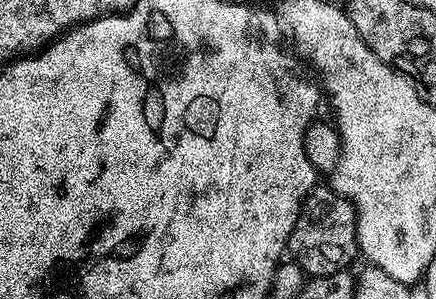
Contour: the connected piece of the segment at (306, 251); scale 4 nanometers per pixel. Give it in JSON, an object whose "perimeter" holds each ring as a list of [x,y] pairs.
{"perimeter":[[[332,186],[314,187],[301,206],[301,215],[289,238],[287,251],[292,262],[299,264],[302,272],[309,277],[330,275],[352,268],[353,258],[358,258],[359,255],[357,210],[353,207],[353,202],[344,199]]]}

